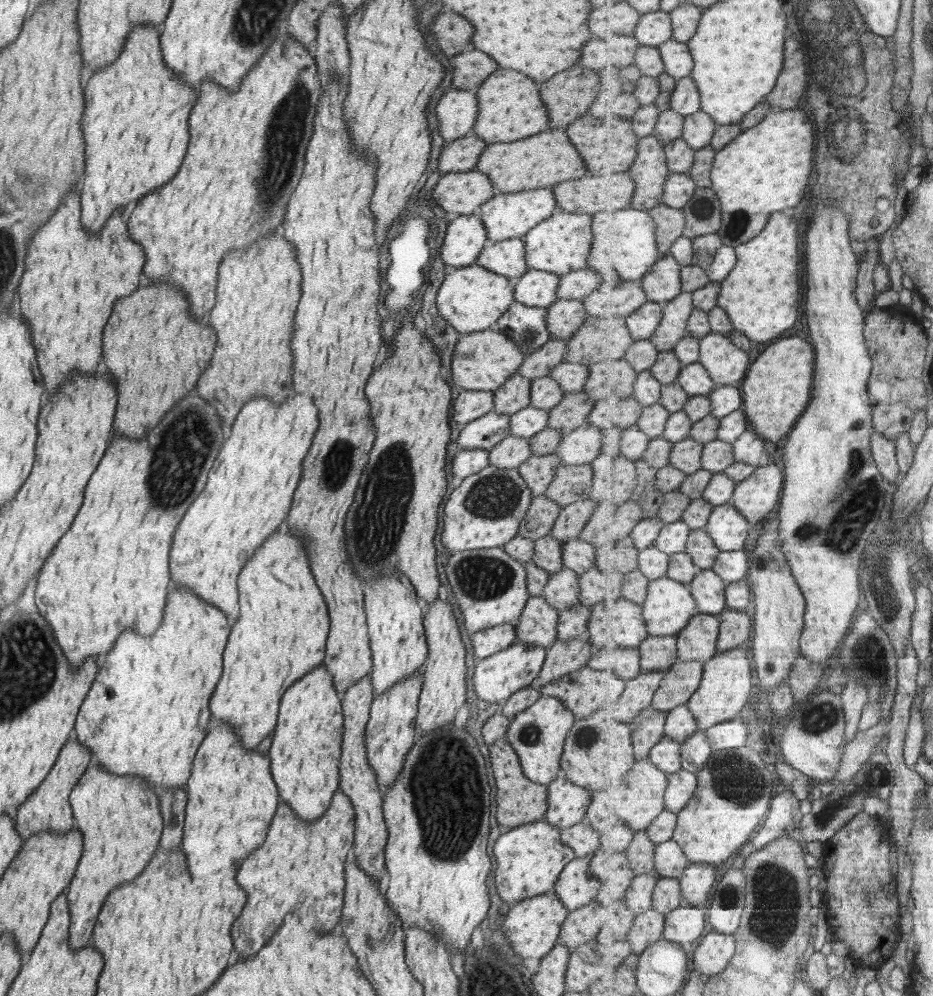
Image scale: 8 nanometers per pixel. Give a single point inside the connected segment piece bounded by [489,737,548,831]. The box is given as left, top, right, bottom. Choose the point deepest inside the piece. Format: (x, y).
(519, 800)

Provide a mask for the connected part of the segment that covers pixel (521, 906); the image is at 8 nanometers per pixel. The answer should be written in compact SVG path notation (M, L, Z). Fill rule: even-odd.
M553 892L534 896L512 906L512 910L508 912L508 916L506 916L504 924L502 924L502 932L504 932L506 940L510 942L510 946L512 946L516 956L519 955L522 959L541 959L558 942L562 923L566 920L568 914L569 912L564 907L564 903Z

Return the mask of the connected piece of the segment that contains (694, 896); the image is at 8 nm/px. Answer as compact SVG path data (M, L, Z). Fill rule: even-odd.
M693 863L682 876L684 897L689 904L696 907L705 907L708 900L712 900L710 894L715 890L714 886L719 884L718 866L711 863Z

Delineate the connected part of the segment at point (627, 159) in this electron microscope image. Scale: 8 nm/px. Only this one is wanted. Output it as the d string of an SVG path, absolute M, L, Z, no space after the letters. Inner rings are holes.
M587 114L586 118L570 124L568 136L570 136L570 142L576 146L576 150L580 152L582 161L586 164L587 173L597 177L628 172L634 167L640 156L642 137L637 134L634 121L630 117ZM580 130L582 130L582 134L578 134ZM614 136L616 136L616 140L614 140Z

